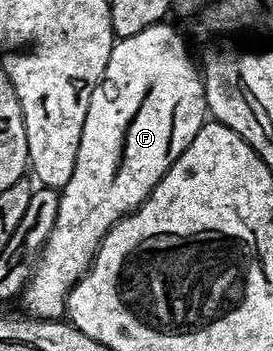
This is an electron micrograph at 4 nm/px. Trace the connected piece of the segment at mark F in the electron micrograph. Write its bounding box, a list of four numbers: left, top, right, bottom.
[23,22,207,320]

